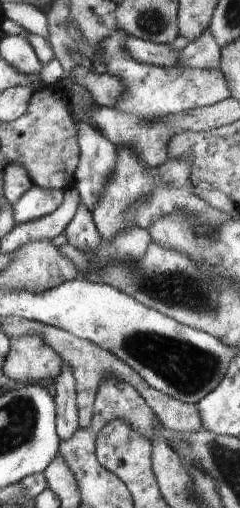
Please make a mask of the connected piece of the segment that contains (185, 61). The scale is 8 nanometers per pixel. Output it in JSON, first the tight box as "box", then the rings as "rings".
{"box":[179,28,221,71],"rings":[[[209,28],[196,41],[181,50],[179,66],[186,69],[221,71],[221,50],[209,34]]]}

